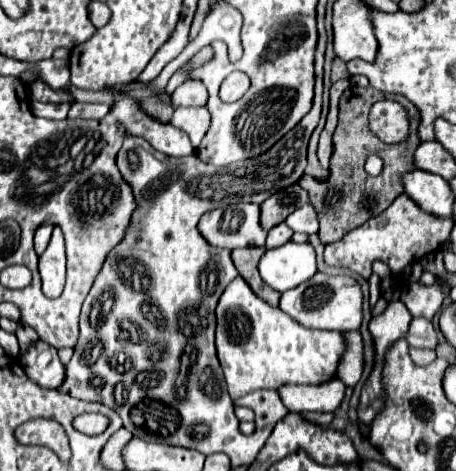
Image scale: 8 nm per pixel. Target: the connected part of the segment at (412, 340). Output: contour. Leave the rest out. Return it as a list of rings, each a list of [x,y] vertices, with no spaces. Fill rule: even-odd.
[[[413,318],[405,340],[411,348],[435,348],[437,346],[437,332],[429,320]]]

